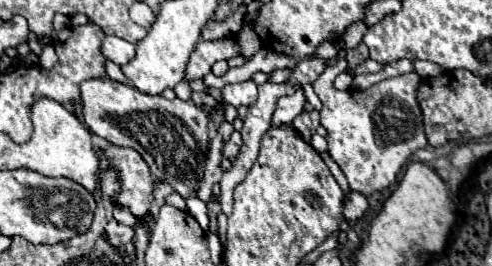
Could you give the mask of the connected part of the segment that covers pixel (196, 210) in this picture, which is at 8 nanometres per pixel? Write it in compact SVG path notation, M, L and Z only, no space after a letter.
M189 198L187 200L189 206L189 214L201 224L203 230L209 230L209 212L207 212L207 204L199 198Z

